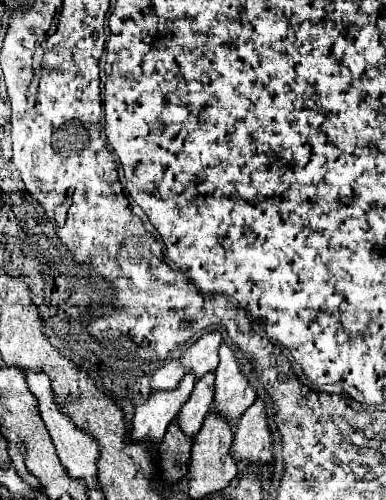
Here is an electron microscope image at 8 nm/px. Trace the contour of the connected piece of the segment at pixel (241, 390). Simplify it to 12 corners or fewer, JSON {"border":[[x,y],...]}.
{"border":[[220,345],[214,413],[236,423],[256,401],[234,351]]}

